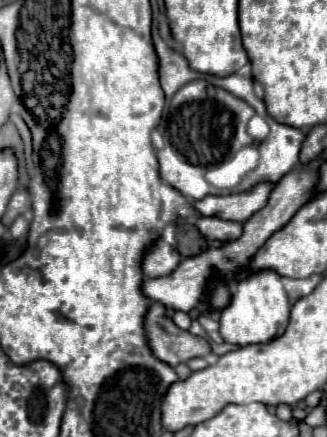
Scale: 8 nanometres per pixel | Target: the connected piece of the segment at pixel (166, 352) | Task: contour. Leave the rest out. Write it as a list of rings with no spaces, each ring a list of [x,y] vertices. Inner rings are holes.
[[[152,302],[146,314],[146,336],[154,356],[170,366],[178,366],[180,362],[188,362],[198,356],[208,356],[212,352],[210,342],[190,334],[188,330],[180,330],[166,310],[168,308],[160,302]]]

